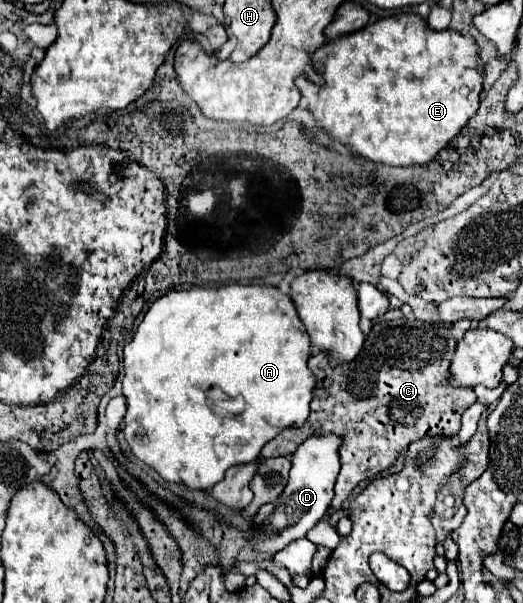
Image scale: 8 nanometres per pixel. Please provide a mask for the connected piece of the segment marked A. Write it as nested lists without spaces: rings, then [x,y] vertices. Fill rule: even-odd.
[[[225,285],[219,289],[213,287],[191,287],[191,289],[179,289],[169,291],[163,297],[159,297],[149,311],[145,313],[143,321],[139,323],[139,329],[131,343],[123,349],[123,365],[125,365],[125,379],[123,379],[123,395],[127,399],[127,413],[125,413],[125,439],[133,451],[133,455],[149,465],[153,471],[157,471],[165,481],[169,483],[181,483],[187,489],[193,491],[211,491],[215,483],[219,483],[229,467],[253,463],[259,457],[259,451],[265,443],[269,443],[281,429],[285,427],[301,427],[305,419],[309,417],[309,403],[311,403],[311,391],[313,391],[313,375],[307,369],[307,359],[311,355],[311,343],[309,335],[305,335],[305,327],[301,327],[301,319],[297,319],[297,311],[291,303],[291,299],[275,287],[267,285]],[[207,391],[212,391],[217,399],[232,399],[241,394],[245,397],[245,411],[239,417],[229,417],[223,411],[213,411],[207,405]]]

